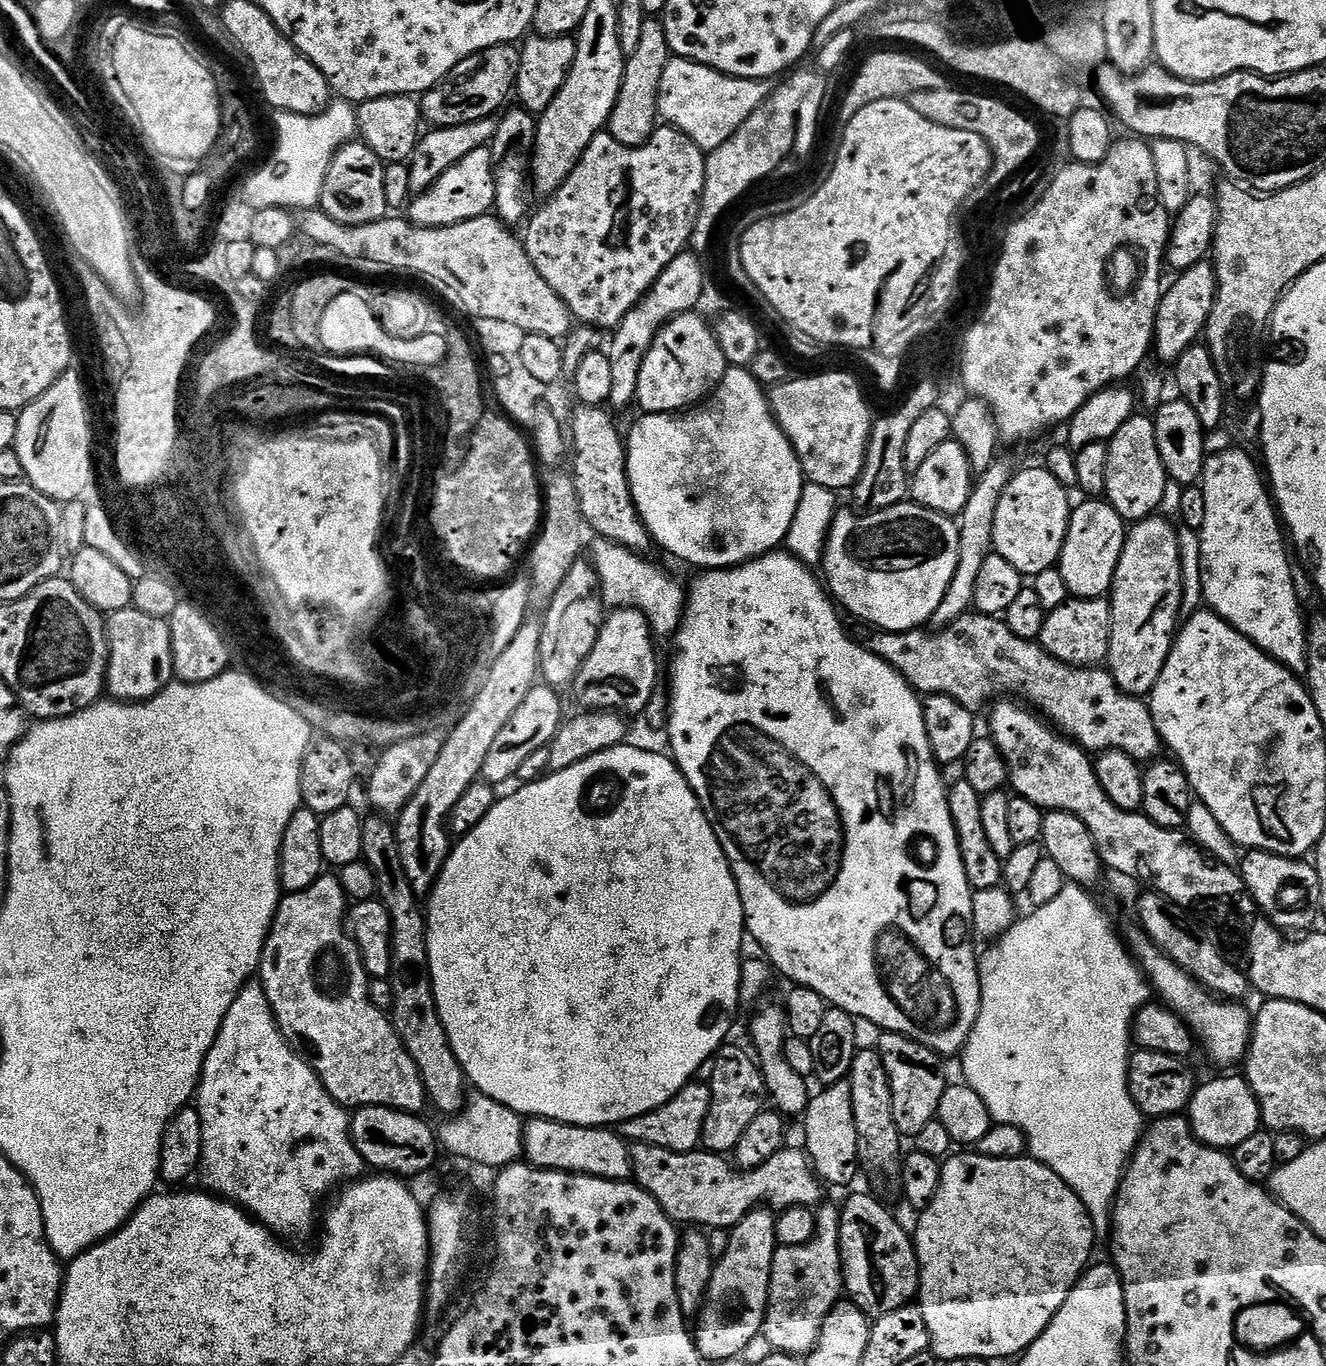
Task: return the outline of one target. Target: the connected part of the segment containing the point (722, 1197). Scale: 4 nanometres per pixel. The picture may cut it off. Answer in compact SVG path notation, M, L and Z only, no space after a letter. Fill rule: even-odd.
M632 1144L628 1153L632 1163L632 1180L646 1190L646 1194L650 1194L658 1206L662 1206L673 1224L699 1226L704 1230L731 1230L738 1221L746 1218L746 1214L761 1206L783 1210L812 1208L821 1203L822 1181L812 1168L811 1160L797 1148L785 1146L778 1154L762 1162L762 1166L747 1170L741 1170L731 1163L728 1165L723 1155L707 1150L675 1152L662 1150L662 1146Z

